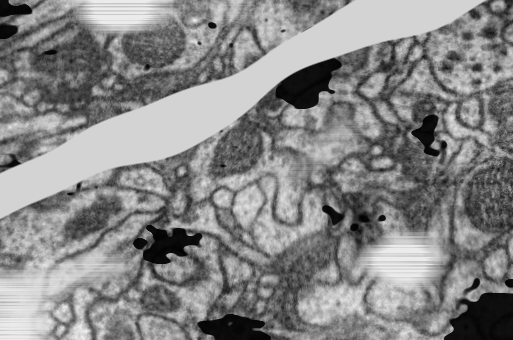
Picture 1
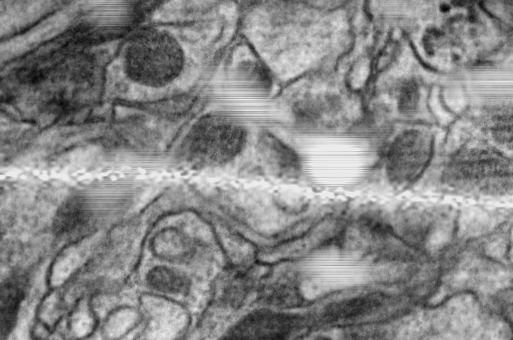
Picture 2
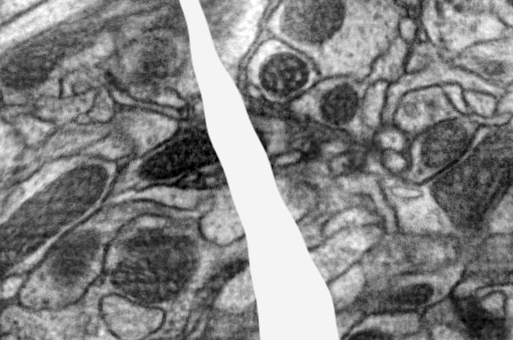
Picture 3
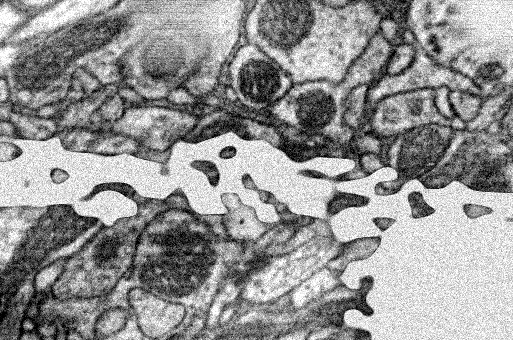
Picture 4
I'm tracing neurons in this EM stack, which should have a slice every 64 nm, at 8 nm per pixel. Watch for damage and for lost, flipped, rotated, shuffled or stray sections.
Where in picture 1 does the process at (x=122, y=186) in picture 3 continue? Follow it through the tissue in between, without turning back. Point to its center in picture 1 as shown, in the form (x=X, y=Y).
(x=231, y=155)

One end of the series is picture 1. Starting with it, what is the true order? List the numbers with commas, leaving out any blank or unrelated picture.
1, 2, 4, 3

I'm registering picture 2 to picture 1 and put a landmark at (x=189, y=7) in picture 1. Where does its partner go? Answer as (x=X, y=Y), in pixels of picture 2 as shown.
(x=187, y=22)

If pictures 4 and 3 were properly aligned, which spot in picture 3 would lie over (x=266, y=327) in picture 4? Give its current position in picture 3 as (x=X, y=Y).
(x=239, y=333)

